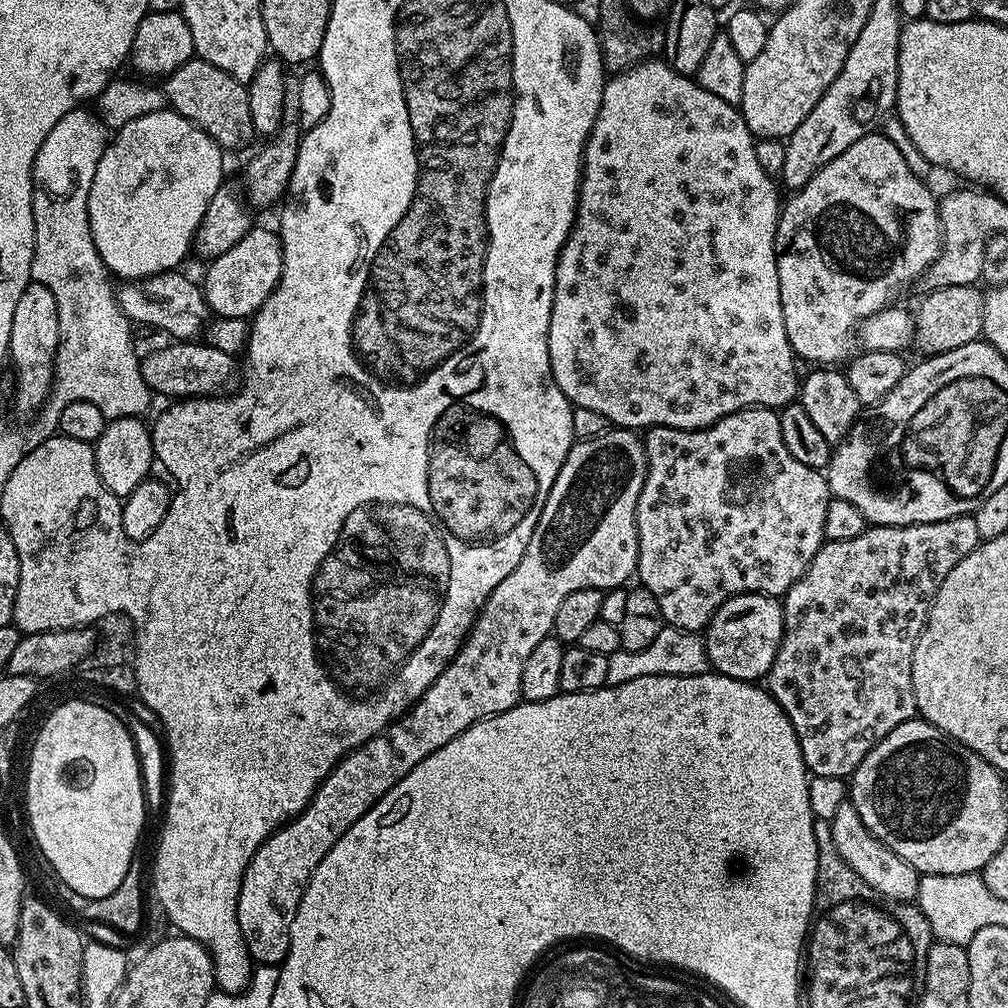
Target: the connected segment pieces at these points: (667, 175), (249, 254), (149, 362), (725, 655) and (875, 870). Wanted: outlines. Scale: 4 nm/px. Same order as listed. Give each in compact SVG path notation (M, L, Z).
M649 58L643 63L615 73L604 85L604 97L602 106L598 110L598 118L594 122L592 132L588 135L588 141L584 147L584 172L580 175L580 200L576 204L576 221L560 257L556 263L556 289L554 290L554 302L550 314L550 330L548 331L548 349L550 350L550 366L562 394L566 394L568 401L577 408L586 407L609 420L612 426L627 428L629 430L647 430L650 428L709 428L714 422L726 418L735 412L741 412L744 408L771 408L779 410L785 404L793 403L798 396L798 375L796 376L797 357L792 351L790 342L786 338L786 322L782 314L782 294L778 286L778 266L776 265L776 227L780 221L780 209L782 196L776 193L777 181L762 170L758 163L756 153L756 140L752 131L746 126L744 115L740 113L737 105L717 98L710 94L701 84L697 84L690 76L683 76L681 72L673 70L668 63L660 58Z
M254 226L244 235L242 242L230 246L226 254L207 265L208 273L202 279L204 301L208 303L209 313L217 317L251 318L270 298L278 286L284 269L284 255L279 235L268 228Z
M168 342L165 348L146 355L140 361L140 373L153 393L168 398L191 398L193 396L215 397L232 380L237 361L207 342Z
M743 592L731 596L712 616L703 633L709 665L724 676L760 682L772 669L778 646L784 637L784 606L775 596Z
M851 802L838 806L838 814L834 814L830 823L832 825L832 841L838 854L842 854L842 858L848 863L850 870L854 870L854 874L858 874L858 878L862 878L862 882L866 882L866 886L870 886L874 892L886 900L915 901L921 873L902 858L898 858L898 854L894 854L894 850L887 848L877 836L869 834L862 818L858 818L858 810L854 810Z

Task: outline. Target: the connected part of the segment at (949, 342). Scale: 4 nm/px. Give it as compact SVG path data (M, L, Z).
M967 284L966 286L946 286L935 288L927 293L920 304L920 309L915 309L916 317L916 339L914 341L915 351L924 353L925 357L936 356L940 352L949 352L958 346L966 346L970 342L981 339L984 330L984 298L985 293L979 292L979 287Z

